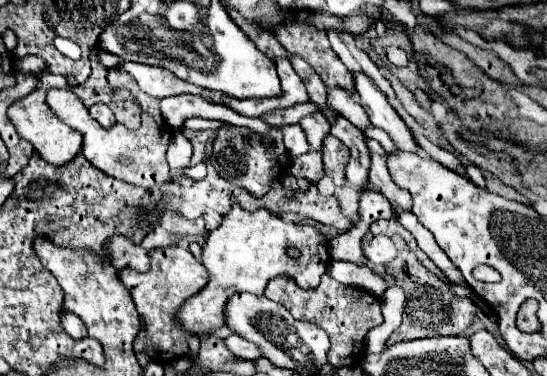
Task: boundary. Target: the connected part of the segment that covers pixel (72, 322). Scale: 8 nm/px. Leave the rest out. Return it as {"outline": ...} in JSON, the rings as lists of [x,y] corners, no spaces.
{"outline":[[[62,310],[60,312],[60,322],[64,332],[75,340],[82,339],[87,336],[87,330],[80,318],[71,312]]]}

